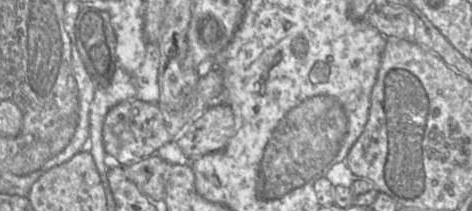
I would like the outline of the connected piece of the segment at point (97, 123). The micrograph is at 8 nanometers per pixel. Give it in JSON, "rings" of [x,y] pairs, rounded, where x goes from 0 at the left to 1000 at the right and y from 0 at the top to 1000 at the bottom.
{"rings":[[[203,417],[199,469],[191,507],[191,701],[193,739],[206,782],[206,768],[222,773],[225,796],[237,801],[256,787],[254,773],[237,739],[225,730],[218,682],[218,588],[225,555],[210,555],[210,526],[216,512],[216,460],[222,417]]]}

